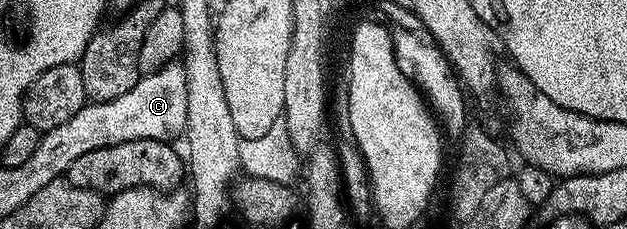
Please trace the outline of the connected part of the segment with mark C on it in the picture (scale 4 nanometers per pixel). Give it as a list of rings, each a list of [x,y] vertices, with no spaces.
[[[174,62],[167,64],[157,72],[146,73],[137,80],[132,90],[122,97],[112,99],[111,102],[89,102],[82,107],[74,118],[62,126],[57,126],[57,132],[51,130],[53,136],[47,132],[49,140],[43,135],[42,144],[37,142],[35,152],[45,160],[45,168],[41,172],[53,172],[49,164],[57,160],[57,172],[63,176],[69,169],[70,163],[83,154],[93,150],[105,149],[107,146],[121,145],[127,141],[163,140],[172,141],[173,137],[184,133],[188,125],[187,106],[189,105],[189,91],[187,90],[186,72],[184,65]]]

